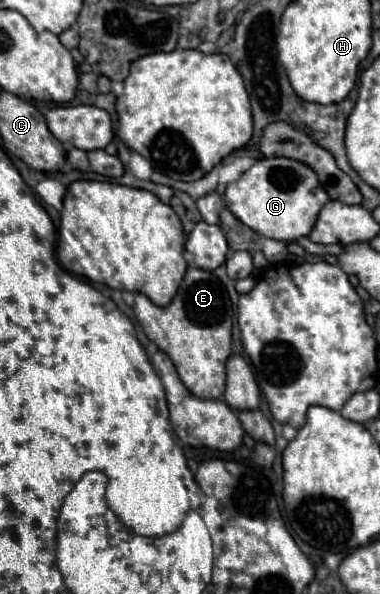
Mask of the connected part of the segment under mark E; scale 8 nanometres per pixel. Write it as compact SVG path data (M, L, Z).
M189 267L169 307L157 307L145 295L137 293L133 311L149 341L171 357L183 385L193 395L201 399L217 399L223 395L227 377L225 363L231 357L233 309L223 283L213 273Z

